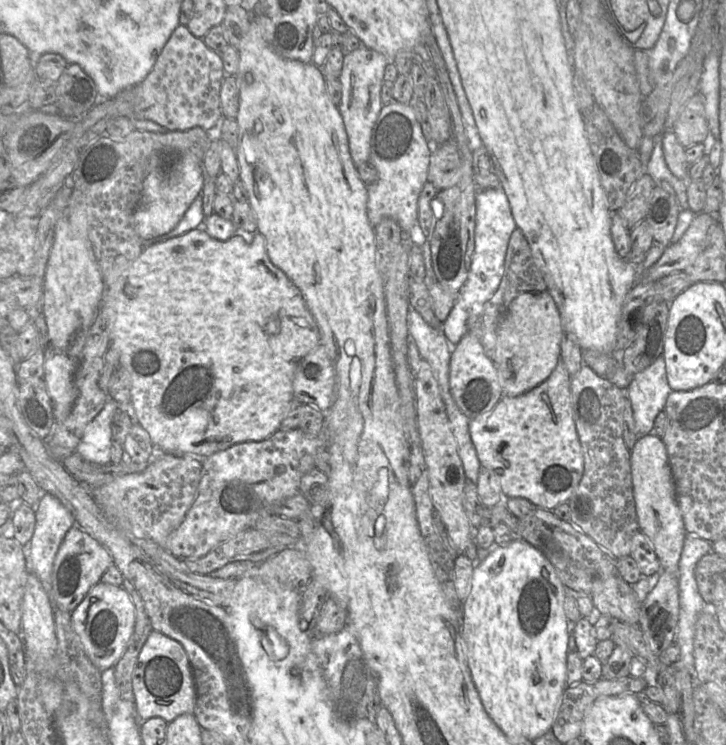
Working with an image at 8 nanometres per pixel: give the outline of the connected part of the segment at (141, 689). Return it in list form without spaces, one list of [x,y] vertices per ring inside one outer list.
[[[154,629],[138,655],[132,687],[140,722],[155,716],[171,722],[181,714],[194,711],[196,690],[187,654],[179,642]]]

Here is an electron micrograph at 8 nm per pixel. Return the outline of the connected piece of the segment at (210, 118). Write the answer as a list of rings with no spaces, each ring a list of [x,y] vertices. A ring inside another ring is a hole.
[[[179,24],[163,46],[151,71],[142,82],[134,86],[134,118],[151,120],[169,131],[201,127],[213,133],[218,129],[223,117],[220,109],[220,89],[225,76],[221,56],[209,49],[203,39],[193,36],[186,26]]]

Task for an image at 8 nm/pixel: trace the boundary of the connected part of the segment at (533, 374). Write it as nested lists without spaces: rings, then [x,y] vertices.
[[[547,290],[518,295],[501,316],[496,334],[493,363],[503,396],[518,396],[541,384],[560,360],[563,325],[559,309]]]

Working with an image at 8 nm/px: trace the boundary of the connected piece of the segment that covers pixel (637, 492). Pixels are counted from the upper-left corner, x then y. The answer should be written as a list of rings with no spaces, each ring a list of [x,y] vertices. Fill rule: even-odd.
[[[652,433],[638,437],[631,450],[631,474],[639,529],[651,542],[662,571],[678,578],[686,530],[677,502],[667,449],[662,438]]]

